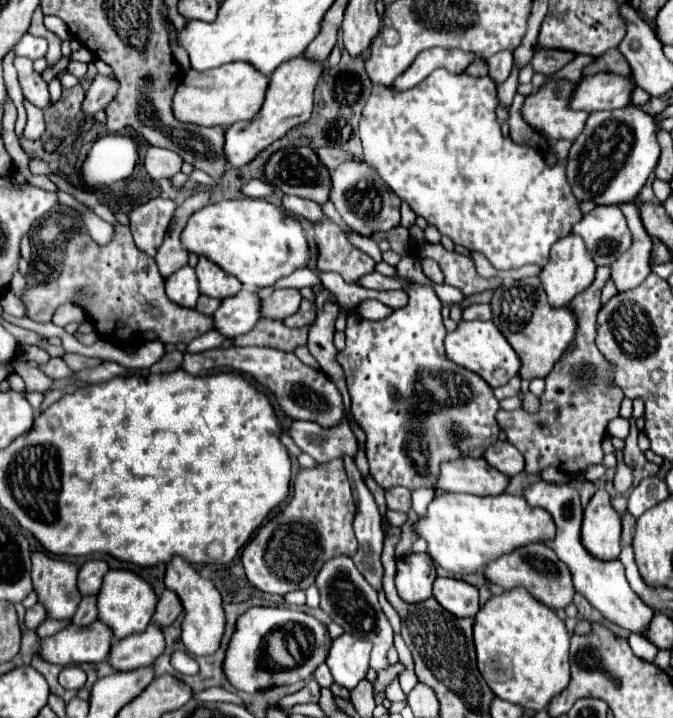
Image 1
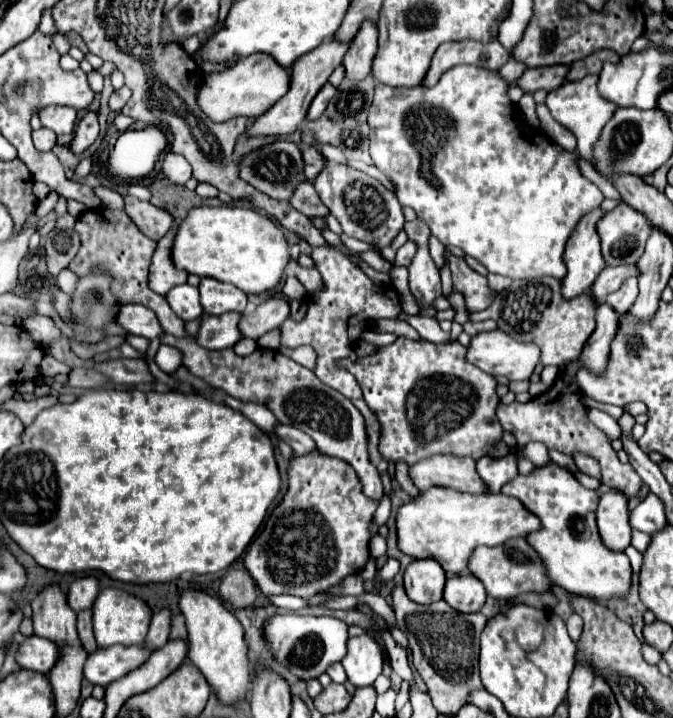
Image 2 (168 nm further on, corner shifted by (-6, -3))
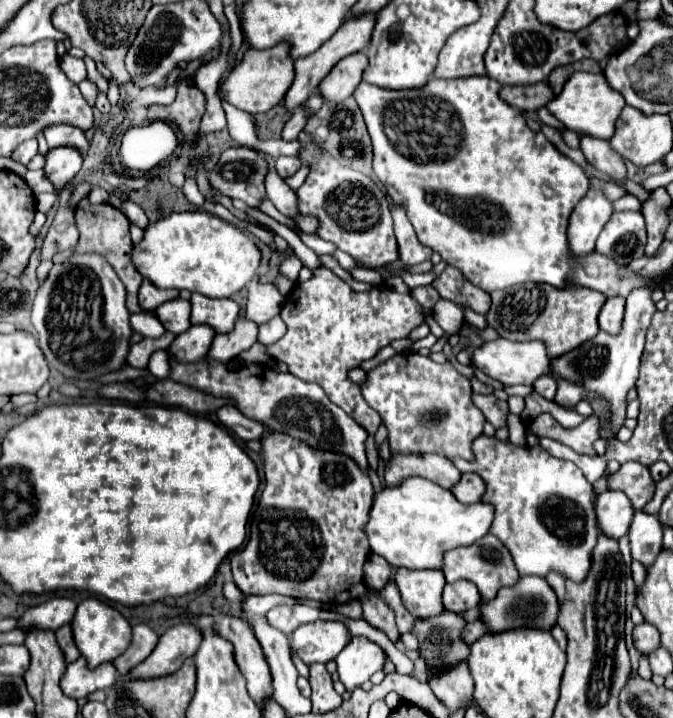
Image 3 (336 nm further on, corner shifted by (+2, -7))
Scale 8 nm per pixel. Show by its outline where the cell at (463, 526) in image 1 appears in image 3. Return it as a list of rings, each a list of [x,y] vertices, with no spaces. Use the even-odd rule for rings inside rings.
[[[412,476],[400,482],[400,486],[386,486],[374,494],[370,520],[364,532],[372,552],[386,558],[390,566],[410,570],[442,568],[442,554],[458,546],[474,544],[478,538],[486,536],[492,516],[494,510],[488,504],[460,504],[450,490],[422,480],[420,476]]]

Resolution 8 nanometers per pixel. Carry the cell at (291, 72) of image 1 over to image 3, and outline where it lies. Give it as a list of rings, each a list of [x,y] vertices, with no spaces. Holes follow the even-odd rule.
[[[366,12],[366,14],[360,14],[360,16],[348,16],[348,20],[344,20],[344,24],[340,26],[340,32],[336,32],[336,36],[332,36],[332,40],[326,40],[316,52],[312,52],[310,56],[304,56],[300,60],[296,60],[296,80],[294,84],[290,86],[288,94],[286,94],[286,100],[284,100],[284,108],[286,110],[294,110],[298,108],[310,94],[316,92],[318,84],[322,82],[322,78],[334,68],[334,64],[342,58],[346,58],[348,54],[356,54],[356,52],[362,52],[368,44],[370,44],[370,38],[372,38],[372,30],[374,30],[374,24],[376,24],[376,14],[374,12]]]

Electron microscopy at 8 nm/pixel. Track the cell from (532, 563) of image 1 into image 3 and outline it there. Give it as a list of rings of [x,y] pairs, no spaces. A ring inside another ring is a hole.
[[[492,534],[476,540],[476,544],[462,546],[462,548],[452,548],[450,552],[444,552],[444,568],[442,568],[442,572],[446,576],[446,582],[456,582],[456,580],[474,582],[478,586],[478,592],[480,592],[482,600],[492,600],[502,586],[512,586],[520,578],[510,552]]]

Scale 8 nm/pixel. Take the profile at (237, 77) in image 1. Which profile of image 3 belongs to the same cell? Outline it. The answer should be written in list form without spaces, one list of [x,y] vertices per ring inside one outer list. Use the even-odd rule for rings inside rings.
[[[276,44],[266,50],[248,48],[242,64],[232,70],[232,74],[220,88],[220,96],[248,114],[260,114],[278,106],[284,100],[292,82],[294,82],[294,60],[292,56],[288,56],[288,44]]]

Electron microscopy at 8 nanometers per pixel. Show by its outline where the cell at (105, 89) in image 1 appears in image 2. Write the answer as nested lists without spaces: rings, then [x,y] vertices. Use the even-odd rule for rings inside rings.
[[[86,112],[76,126],[74,140],[70,142],[70,146],[74,152],[84,152],[86,148],[90,148],[94,144],[96,138],[98,138],[98,114]]]

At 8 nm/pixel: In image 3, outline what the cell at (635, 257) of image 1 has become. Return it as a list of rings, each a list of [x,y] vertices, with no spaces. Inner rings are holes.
[[[622,296],[608,298],[608,302],[602,306],[602,312],[598,316],[600,330],[608,334],[618,334],[622,328],[622,316],[624,316],[624,298]]]

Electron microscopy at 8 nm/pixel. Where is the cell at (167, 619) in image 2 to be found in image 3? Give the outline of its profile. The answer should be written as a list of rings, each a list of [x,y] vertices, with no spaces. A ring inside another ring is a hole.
[[[146,624],[134,626],[132,628],[132,642],[130,642],[128,650],[124,654],[120,654],[116,660],[112,660],[118,674],[124,676],[132,668],[136,668],[140,662],[144,662],[146,656],[150,656],[150,652],[154,650],[156,642],[158,642],[158,636]]]

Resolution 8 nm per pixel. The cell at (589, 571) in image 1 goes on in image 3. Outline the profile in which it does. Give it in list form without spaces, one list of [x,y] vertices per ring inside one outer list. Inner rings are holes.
[[[480,434],[474,440],[472,450],[476,456],[474,462],[466,462],[462,458],[452,458],[452,462],[460,472],[474,472],[484,480],[486,490],[480,500],[494,506],[490,534],[502,540],[502,544],[512,552],[520,576],[546,576],[550,570],[556,570],[564,578],[582,582],[590,570],[590,556],[598,536],[596,516],[592,512],[592,484],[584,478],[582,470],[574,462],[550,456],[540,446],[514,446],[510,440],[498,440],[496,436],[488,438]]]

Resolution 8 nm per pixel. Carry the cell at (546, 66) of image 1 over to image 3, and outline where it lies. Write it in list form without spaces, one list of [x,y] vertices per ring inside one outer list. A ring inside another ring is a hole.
[[[546,82],[532,86],[504,86],[500,90],[500,98],[518,110],[536,112],[554,98],[554,92]]]

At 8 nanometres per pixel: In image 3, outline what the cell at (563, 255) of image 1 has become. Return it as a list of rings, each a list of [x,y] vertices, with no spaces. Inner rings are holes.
[[[600,190],[586,192],[570,216],[568,240],[572,254],[586,256],[594,250],[598,234],[602,232],[604,224],[608,224],[612,212],[612,202]]]

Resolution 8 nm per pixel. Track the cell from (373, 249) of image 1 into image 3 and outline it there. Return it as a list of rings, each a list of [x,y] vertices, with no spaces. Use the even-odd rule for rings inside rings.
[[[301,214],[292,217],[298,227],[305,233],[315,233],[318,227],[318,220],[312,216],[303,216]]]

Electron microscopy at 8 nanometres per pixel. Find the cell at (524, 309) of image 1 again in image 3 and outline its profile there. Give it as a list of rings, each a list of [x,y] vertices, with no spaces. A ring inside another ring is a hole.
[[[520,284],[506,290],[492,292],[492,308],[486,314],[488,326],[492,326],[502,338],[514,342],[542,340],[548,348],[548,356],[556,358],[570,352],[598,334],[598,314],[608,298],[588,288],[554,288],[548,284]]]

